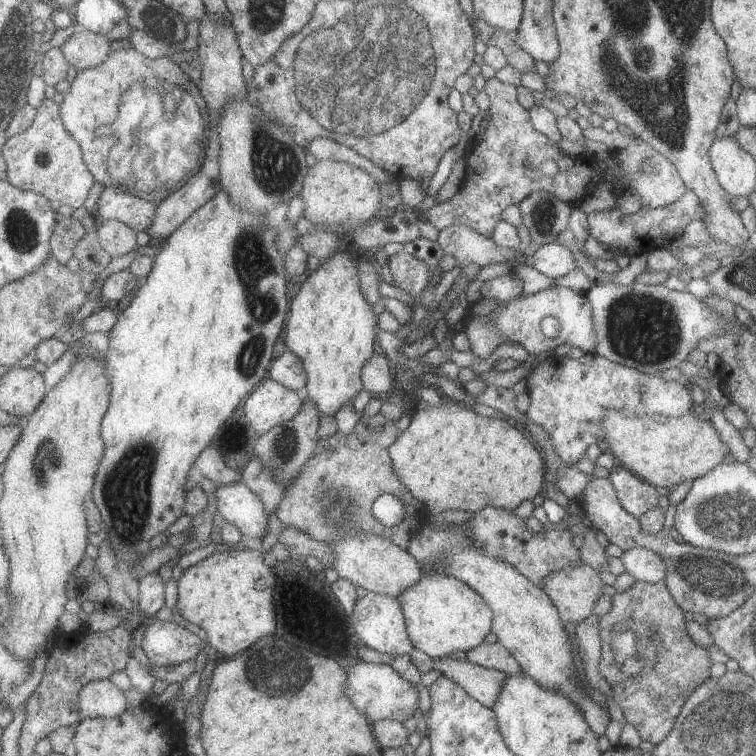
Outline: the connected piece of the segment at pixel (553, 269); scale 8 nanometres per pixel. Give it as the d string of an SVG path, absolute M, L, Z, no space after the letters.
M549 243L535 250L531 256L531 264L538 272L555 280L570 274L575 268L572 252L559 243Z

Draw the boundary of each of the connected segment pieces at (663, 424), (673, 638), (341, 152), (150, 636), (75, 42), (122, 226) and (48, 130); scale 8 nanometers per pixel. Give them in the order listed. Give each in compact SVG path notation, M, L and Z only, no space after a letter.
M606 410L600 424L608 443L608 452L614 455L615 462L652 484L652 487L672 490L686 480L694 481L706 476L712 468L723 462L726 454L732 452L722 442L712 422L694 413L680 417L652 414L636 416Z
M636 581L631 589L616 593L609 613L599 617L601 640L600 672L613 690L615 702L623 710L628 723L635 726L642 740L662 742L676 722L683 704L710 677L711 649L696 645L686 631L685 612L676 604L664 581Z
M326 137L314 138L314 142L308 146L308 150L318 158L318 161L331 159L333 162L345 161L361 167L363 170L370 172L380 183L398 180L396 174L392 174L390 170L380 168L372 160L361 156L356 150Z
M178 617L172 621L156 619L145 623L143 648L154 665L178 666L196 660L204 640L181 625Z
M79 28L61 46L68 62L82 71L104 64L112 54L112 42L104 33Z
M117 219L105 221L98 232L102 245L114 257L126 256L139 248L137 232L123 221Z
M52 99L42 104L32 127L9 138L2 152L9 166L9 181L17 188L38 192L75 210L84 207L97 181L84 160L82 145L64 125L61 106Z

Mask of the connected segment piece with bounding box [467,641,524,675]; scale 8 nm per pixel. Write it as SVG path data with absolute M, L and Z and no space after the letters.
M500 641L494 644L480 644L479 647L467 652L467 659L485 669L504 671L508 675L524 674L518 661Z

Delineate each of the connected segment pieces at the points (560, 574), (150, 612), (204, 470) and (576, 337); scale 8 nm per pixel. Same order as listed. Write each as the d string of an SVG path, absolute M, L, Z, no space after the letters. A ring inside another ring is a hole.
M580 564L579 567L567 568L564 571L556 571L547 576L544 581L544 592L552 599L554 606L558 609L560 618L565 626L571 642L576 640L576 626L582 624L592 615L592 610L596 606L601 596L604 596L602 588L605 582L602 581L600 572L594 570L588 564Z
M158 572L148 574L140 582L140 605L138 611L150 619L166 606L166 582Z
M208 446L202 452L195 467L204 477L213 480L218 485L244 481L244 475L226 464L226 458L220 454L220 450L216 446L212 446L212 448Z
M555 284L551 288L536 292L536 294L514 298L510 300L506 306L503 306L500 302L494 311L488 315L482 316L490 318L490 320L494 322L494 326L496 326L498 332L502 334L503 342L509 341L510 343L522 346L522 348L526 349L526 351L531 354L532 358L538 354L544 354L544 352L548 352L548 350L555 350L562 344L580 348L584 353L594 353L594 350L596 350L596 332L594 332L594 322L592 320L592 306L590 306L586 293L583 291L576 292L570 288ZM550 316L560 321L561 330L554 339L548 338L541 329L542 320Z

